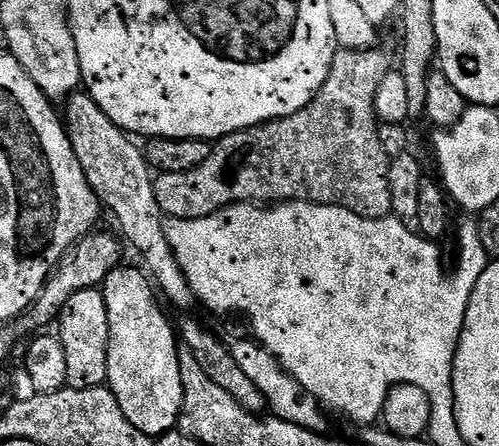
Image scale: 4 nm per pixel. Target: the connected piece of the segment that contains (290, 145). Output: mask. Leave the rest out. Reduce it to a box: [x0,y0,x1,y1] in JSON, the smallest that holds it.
[194,48,392,219]

